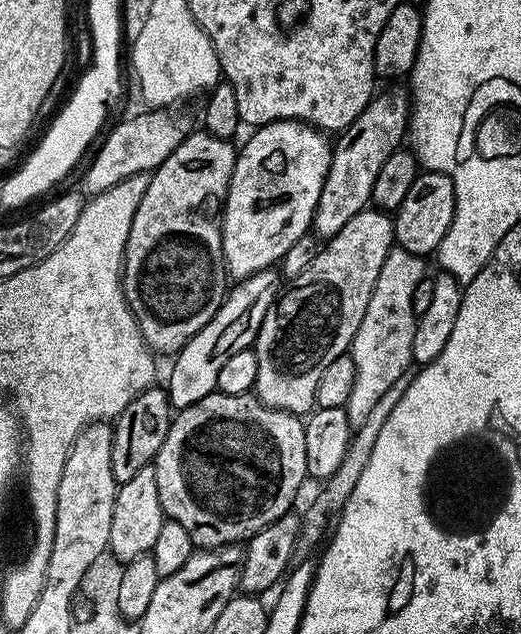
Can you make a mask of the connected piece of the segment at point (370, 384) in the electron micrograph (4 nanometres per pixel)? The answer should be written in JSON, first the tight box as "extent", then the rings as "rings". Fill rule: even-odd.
{"extent":[346,245,426,429],"rings":[[[399,245],[393,246],[386,261],[382,261],[378,281],[374,281],[370,305],[366,305],[362,325],[358,325],[358,333],[354,333],[350,348],[356,372],[354,389],[350,389],[346,410],[350,425],[354,429],[362,426],[366,417],[370,417],[374,405],[378,405],[379,399],[387,391],[392,391],[400,378],[403,380],[409,374],[414,329],[418,318],[414,313],[414,289],[418,289],[418,285],[426,278],[424,263],[425,256],[410,253]]]}

